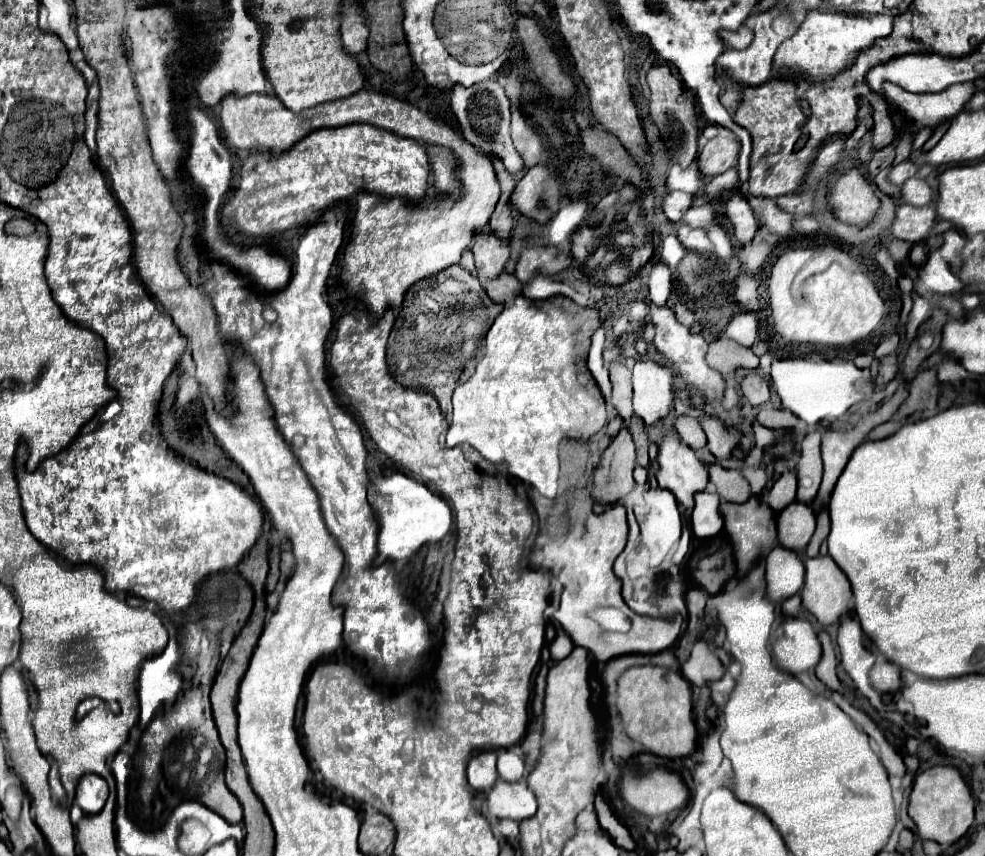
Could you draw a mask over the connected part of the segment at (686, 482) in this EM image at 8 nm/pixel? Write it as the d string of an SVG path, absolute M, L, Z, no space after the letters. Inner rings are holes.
M665 430L659 442L657 454L659 468L655 472L661 490L673 492L677 502L691 510L693 494L705 490L709 476L705 464L697 458L695 450L689 448L675 430Z

